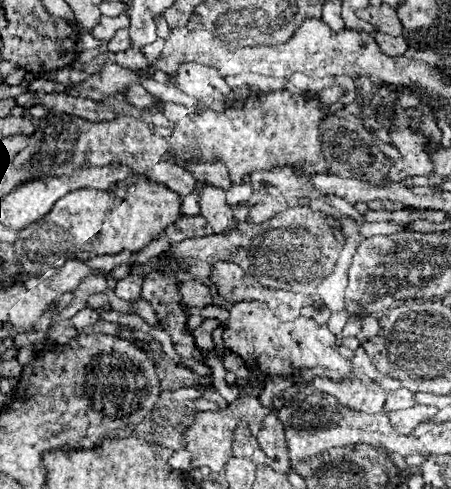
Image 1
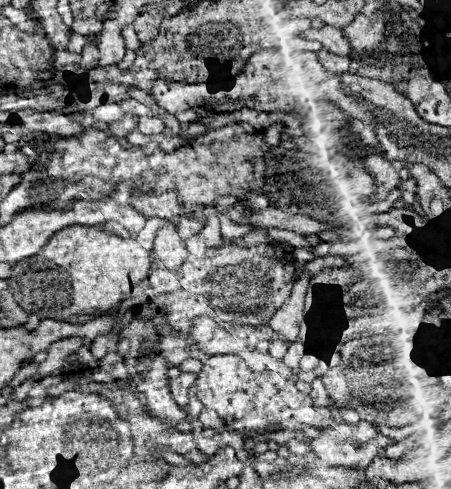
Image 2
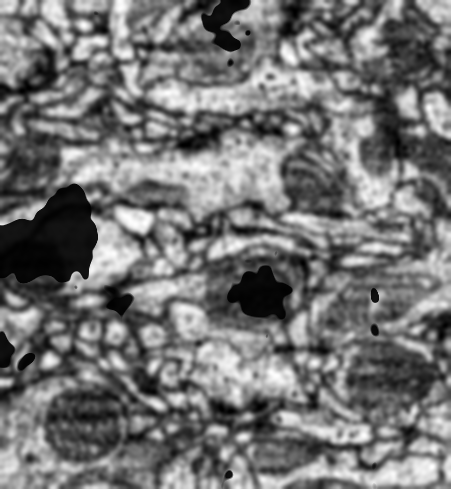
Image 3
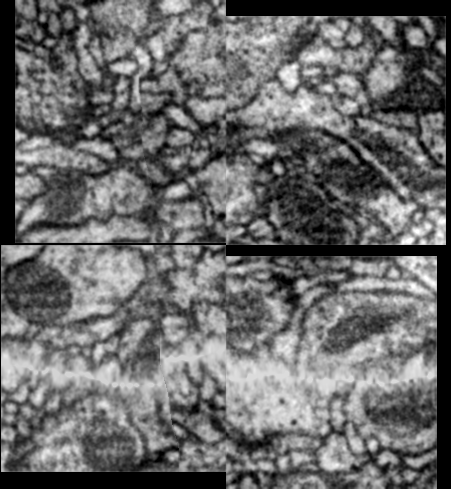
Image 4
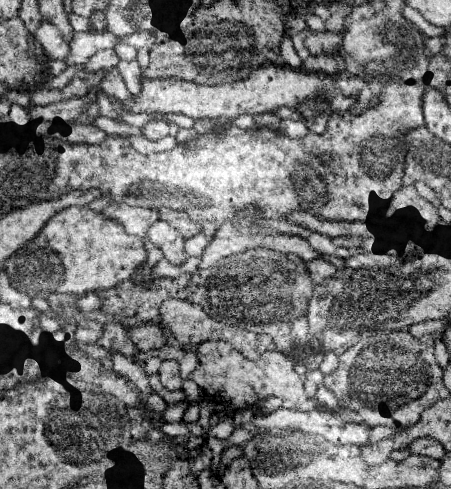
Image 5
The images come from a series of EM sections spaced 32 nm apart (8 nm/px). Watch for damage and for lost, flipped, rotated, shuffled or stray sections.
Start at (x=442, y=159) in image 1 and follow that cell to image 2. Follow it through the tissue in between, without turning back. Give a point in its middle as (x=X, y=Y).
(x=387, y=174)

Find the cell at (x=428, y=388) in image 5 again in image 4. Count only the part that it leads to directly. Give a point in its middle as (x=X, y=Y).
(x=405, y=405)

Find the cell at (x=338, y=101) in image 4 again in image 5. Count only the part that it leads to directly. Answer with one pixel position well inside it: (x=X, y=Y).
(x=351, y=87)

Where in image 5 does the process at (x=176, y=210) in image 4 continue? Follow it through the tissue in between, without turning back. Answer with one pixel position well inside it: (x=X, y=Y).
(x=181, y=221)

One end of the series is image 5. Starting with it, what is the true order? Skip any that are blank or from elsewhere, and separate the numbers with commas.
5, 3, 1, 2, 4

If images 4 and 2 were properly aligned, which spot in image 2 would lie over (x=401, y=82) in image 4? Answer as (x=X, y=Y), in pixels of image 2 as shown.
(x=388, y=38)

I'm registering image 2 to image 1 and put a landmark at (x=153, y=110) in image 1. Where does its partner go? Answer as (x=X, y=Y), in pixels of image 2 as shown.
(x=126, y=126)

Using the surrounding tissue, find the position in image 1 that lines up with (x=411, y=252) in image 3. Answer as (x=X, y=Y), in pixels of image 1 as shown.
(x=450, y=219)

